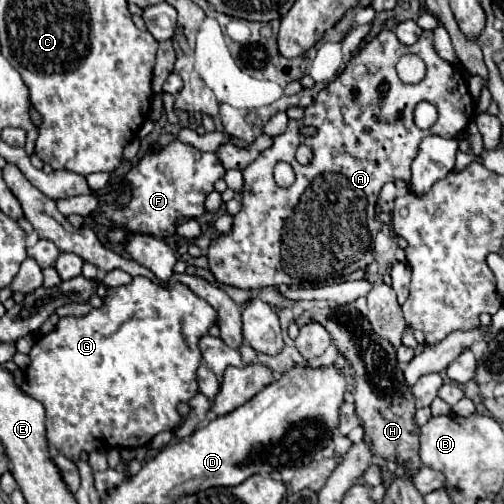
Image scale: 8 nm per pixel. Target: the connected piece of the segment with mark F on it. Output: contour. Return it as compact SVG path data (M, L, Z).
M171 141L163 151L141 157L141 161L125 175L125 179L131 183L133 197L123 209L115 207L115 193L107 193L99 197L101 211L93 217L101 225L121 225L131 233L147 233L165 239L175 235L175 225L179 221L195 219L205 213L205 197L223 175L225 167L215 153L203 153L181 141Z

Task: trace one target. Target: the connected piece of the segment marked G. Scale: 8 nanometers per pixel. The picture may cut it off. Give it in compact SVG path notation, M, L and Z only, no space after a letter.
M135 277L131 285L111 287L107 299L99 309L85 317L63 317L59 325L39 337L29 353L31 365L27 367L21 389L43 403L47 411L47 439L49 445L77 461L83 451L107 451L115 447L137 449L161 431L173 431L183 417L177 405L197 393L197 367L201 365L199 339L205 337L211 325L217 323L217 309L205 299L197 297L181 283L165 287L145 277Z

